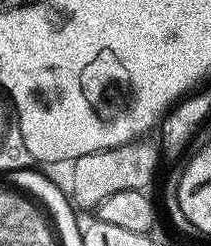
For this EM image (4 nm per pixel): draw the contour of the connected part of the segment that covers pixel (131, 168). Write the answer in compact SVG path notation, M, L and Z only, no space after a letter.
M154 140L151 141L133 143L127 141L115 148L77 157L74 161L72 183L69 186L74 206L80 210L82 210L81 208L92 210L103 199L107 199L107 196L113 195L116 191L150 188L157 163L161 161L160 148Z

